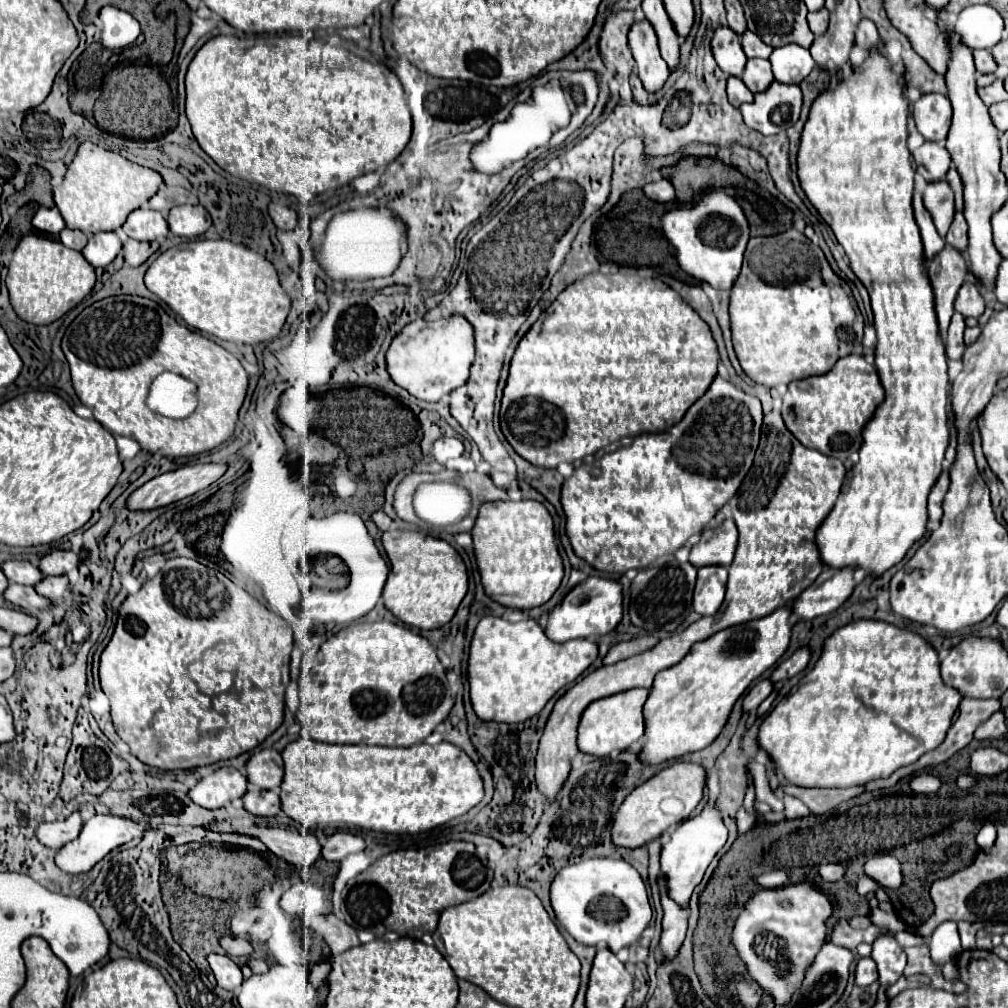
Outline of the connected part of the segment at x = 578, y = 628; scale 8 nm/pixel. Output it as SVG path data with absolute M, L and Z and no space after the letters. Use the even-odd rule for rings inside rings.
M589 576L585 582L577 584L561 604L557 604L551 614L549 622L545 626L547 636L553 642L567 642L575 638L597 638L609 634L623 618L623 594L621 594L621 584L615 580L599 578L599 576Z

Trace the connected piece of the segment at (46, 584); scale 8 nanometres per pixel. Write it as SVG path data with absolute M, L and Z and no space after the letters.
M45 576L43 582L39 582L35 586L35 590L41 596L51 598L53 602L59 602L65 596L65 592L69 590L69 586L71 586L71 582L69 582L67 576Z

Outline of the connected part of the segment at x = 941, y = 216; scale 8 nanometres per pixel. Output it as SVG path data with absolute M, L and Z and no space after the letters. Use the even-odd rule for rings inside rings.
M931 182L923 190L923 202L933 218L933 224L937 228L939 236L945 238L945 234L953 222L953 214L955 214L953 190L949 188L947 182Z

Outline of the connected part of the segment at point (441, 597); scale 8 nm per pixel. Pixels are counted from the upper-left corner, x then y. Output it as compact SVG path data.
M387 530L383 548L391 562L389 582L383 590L385 608L401 622L421 630L435 630L451 622L469 586L467 568L459 552L441 538L411 530Z

